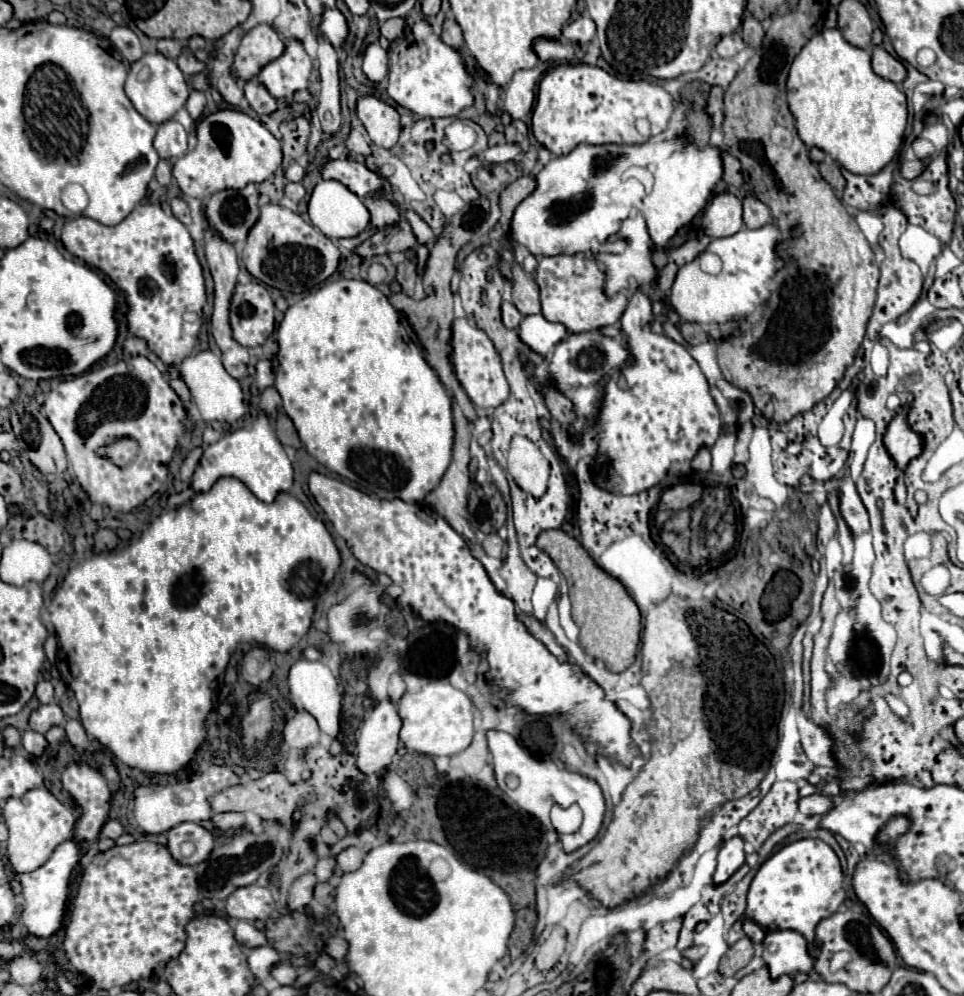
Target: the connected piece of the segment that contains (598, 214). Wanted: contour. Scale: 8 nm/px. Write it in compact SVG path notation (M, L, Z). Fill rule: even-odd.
M685 133L675 135L671 139L659 143L641 143L641 145L577 145L569 155L551 159L541 173L535 175L537 187L535 191L521 201L515 209L511 221L511 239L519 245L525 245L535 257L559 255L559 253L621 253L625 249L625 241L617 239L617 231L621 221L629 217L629 209L637 207L645 221L651 241L657 247L665 247L677 231L693 221L693 217L713 199L713 189L723 179L723 149L717 145L699 147ZM629 167L647 167L655 177L655 185L651 195L631 197L627 189L623 189L621 175Z

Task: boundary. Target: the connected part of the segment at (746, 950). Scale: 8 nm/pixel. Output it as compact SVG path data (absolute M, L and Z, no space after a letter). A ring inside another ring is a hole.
M743 937L733 947L729 947L729 951L725 953L725 957L719 963L719 973L723 977L733 977L751 959L753 959L753 943L749 937Z

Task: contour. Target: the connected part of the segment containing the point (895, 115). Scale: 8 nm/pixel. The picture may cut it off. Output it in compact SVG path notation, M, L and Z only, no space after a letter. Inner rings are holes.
M823 29L809 39L791 65L787 91L789 109L795 115L799 137L807 147L815 145L823 149L845 169L861 175L881 171L895 157L907 125L905 93L893 81L879 77L871 67L871 55L865 49L851 45L839 29Z

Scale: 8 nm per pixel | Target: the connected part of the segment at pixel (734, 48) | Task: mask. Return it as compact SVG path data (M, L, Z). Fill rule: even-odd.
M731 33L731 35L723 37L723 39L717 43L715 51L717 51L719 57L729 59L729 57L735 57L735 55L737 55L741 49L745 49L745 47L747 47L747 45L745 45L745 41L741 39L741 35L739 35L739 33Z

